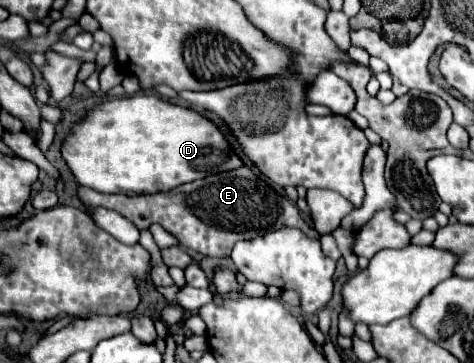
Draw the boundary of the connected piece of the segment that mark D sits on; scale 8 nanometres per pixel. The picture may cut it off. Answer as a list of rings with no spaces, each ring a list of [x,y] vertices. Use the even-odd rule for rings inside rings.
[[[148,93],[92,109],[64,141],[62,155],[76,181],[100,193],[158,193],[242,167],[242,159],[210,119]]]

